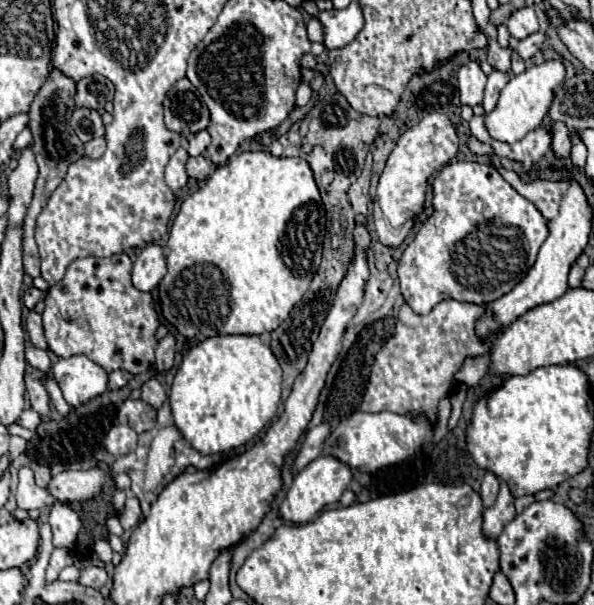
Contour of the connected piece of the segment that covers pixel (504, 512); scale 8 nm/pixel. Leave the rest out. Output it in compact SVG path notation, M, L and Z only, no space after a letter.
M500 484L498 498L492 508L484 510L484 522L482 522L482 534L490 540L496 540L502 532L502 528L516 516L514 510L514 498L508 492L508 484Z

